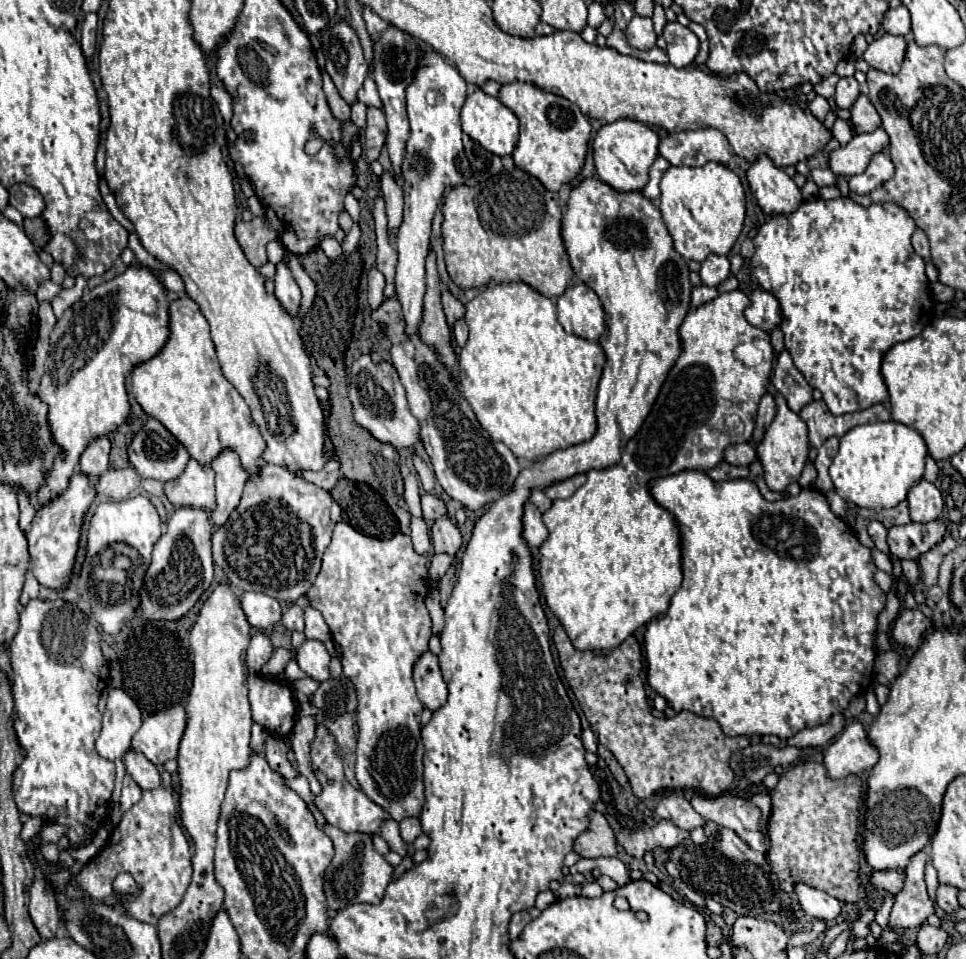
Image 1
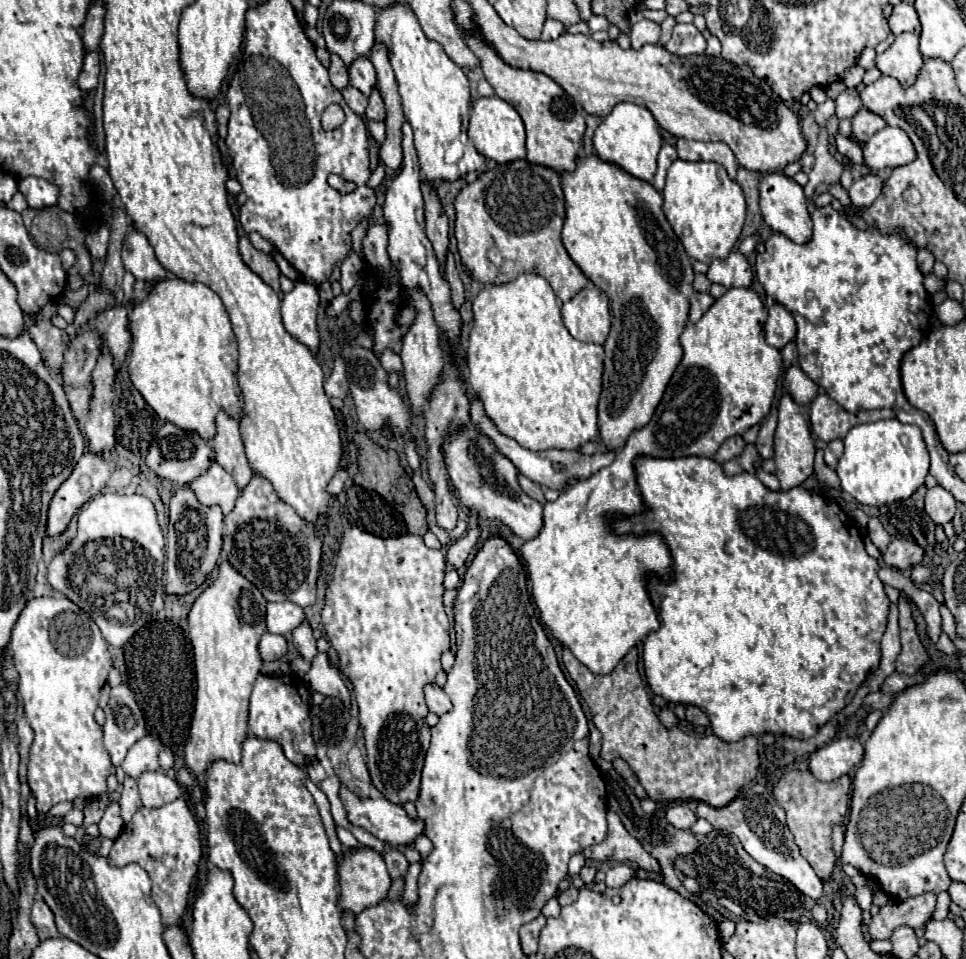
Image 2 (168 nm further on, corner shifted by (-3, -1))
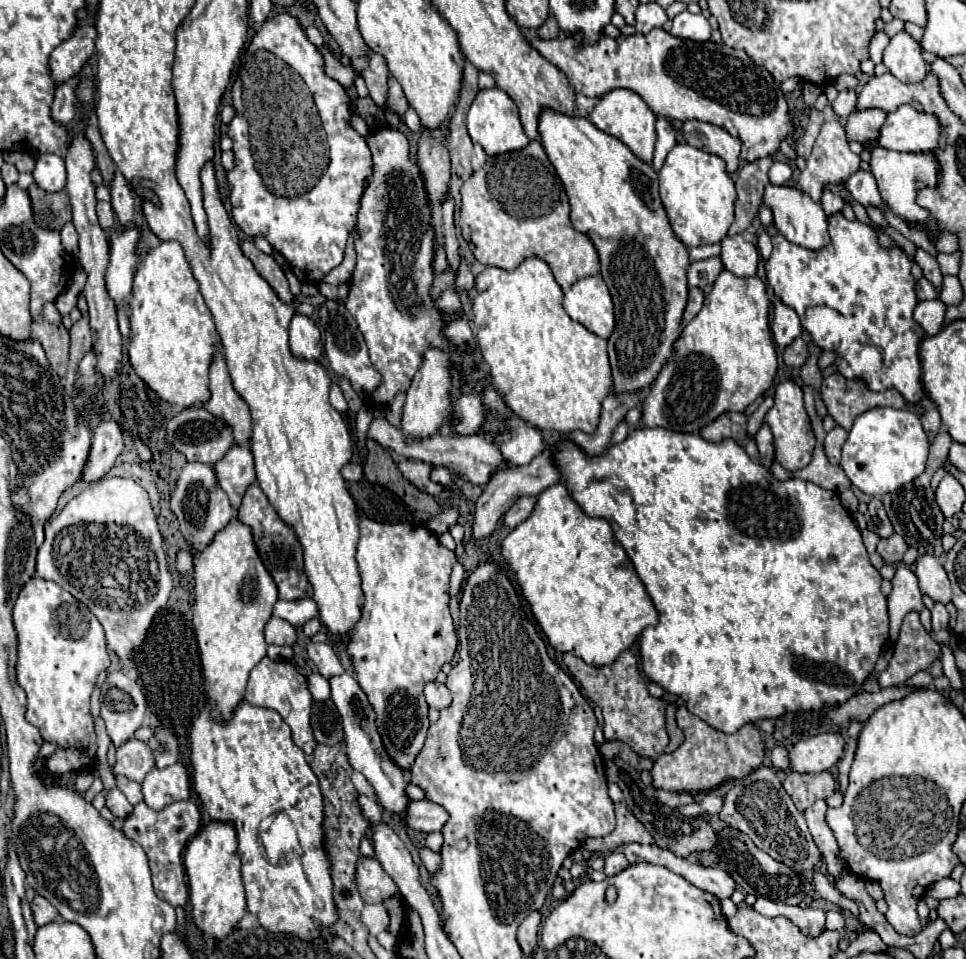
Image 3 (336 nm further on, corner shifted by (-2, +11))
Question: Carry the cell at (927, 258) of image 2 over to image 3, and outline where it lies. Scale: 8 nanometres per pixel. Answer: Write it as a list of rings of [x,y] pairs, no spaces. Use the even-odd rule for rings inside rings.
[[[917,248],[915,262],[921,266],[923,276],[925,276],[925,278],[927,278],[931,284],[935,284],[935,286],[939,288],[939,286],[941,286],[943,276],[941,276],[941,270],[939,270],[939,264],[937,264],[935,256],[931,256],[931,254],[929,254],[929,252],[925,252],[923,248]]]

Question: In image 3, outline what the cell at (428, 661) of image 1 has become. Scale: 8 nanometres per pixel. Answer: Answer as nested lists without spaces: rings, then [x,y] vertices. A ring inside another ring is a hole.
[[[429,682],[425,686],[425,698],[427,698],[427,704],[437,710],[443,710],[451,704],[451,692],[447,690],[445,684],[439,684],[439,682]]]

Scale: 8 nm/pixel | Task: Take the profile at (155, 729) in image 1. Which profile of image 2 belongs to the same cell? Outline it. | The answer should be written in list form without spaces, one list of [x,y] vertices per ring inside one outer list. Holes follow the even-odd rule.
[[[144,736],[142,740],[138,740],[130,750],[126,760],[122,762],[122,770],[126,772],[128,778],[138,780],[140,774],[150,772],[150,770],[158,770],[158,752],[162,750],[162,744],[152,738],[152,736]]]

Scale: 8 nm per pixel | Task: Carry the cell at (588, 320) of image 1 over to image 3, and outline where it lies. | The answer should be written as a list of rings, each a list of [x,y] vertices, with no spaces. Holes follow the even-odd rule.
[[[599,274],[575,282],[571,290],[565,294],[563,308],[571,316],[571,320],[583,324],[593,334],[601,338],[611,336],[615,326],[613,302]]]

